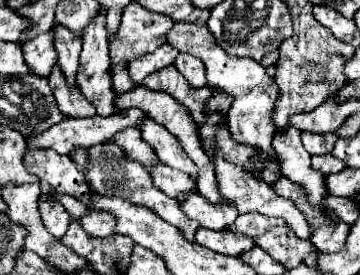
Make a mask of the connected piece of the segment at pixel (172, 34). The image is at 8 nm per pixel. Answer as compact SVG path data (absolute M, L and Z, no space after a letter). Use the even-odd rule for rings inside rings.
M174 22L174 26L168 32L168 44L174 46L178 52L186 52L186 54L200 58L206 66L208 84L222 88L224 92L234 96L234 102L226 116L228 130L236 142L256 148L256 154L252 158L254 174L260 174L262 170L266 170L276 156L272 148L272 138L274 138L272 114L274 114L274 106L278 100L278 86L274 78L266 74L264 66L260 66L258 62L250 58L232 58L224 54L224 50L214 42L214 36L210 34L206 26L198 26L190 22ZM262 154L268 154L268 156L262 156Z

